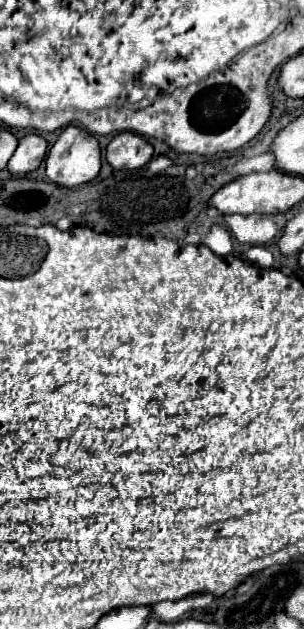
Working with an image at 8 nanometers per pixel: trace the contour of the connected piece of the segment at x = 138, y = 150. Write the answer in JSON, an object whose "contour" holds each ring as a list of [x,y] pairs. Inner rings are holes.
{"contour":[[[119,133],[107,145],[107,161],[113,169],[139,169],[153,157],[153,145],[137,133]]]}

